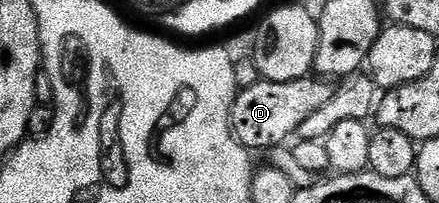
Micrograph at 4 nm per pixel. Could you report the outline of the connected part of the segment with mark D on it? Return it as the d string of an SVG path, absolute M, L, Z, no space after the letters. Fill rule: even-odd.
M316 76L299 78L293 82L260 82L241 89L232 105L232 134L250 152L271 151L280 148L298 127L318 108L323 108L332 99L334 86L331 81Z

